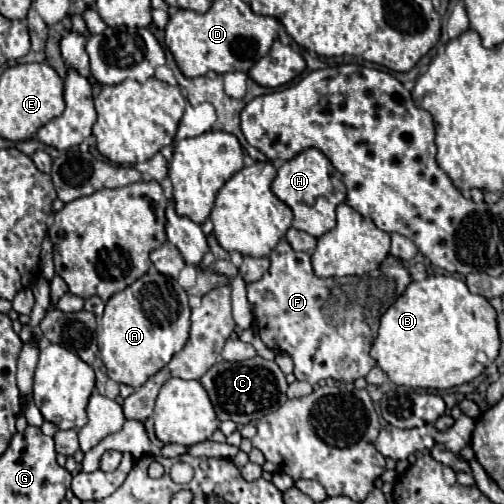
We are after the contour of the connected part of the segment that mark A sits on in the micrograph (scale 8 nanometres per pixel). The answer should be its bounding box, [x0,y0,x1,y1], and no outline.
[95,266,190,388]

